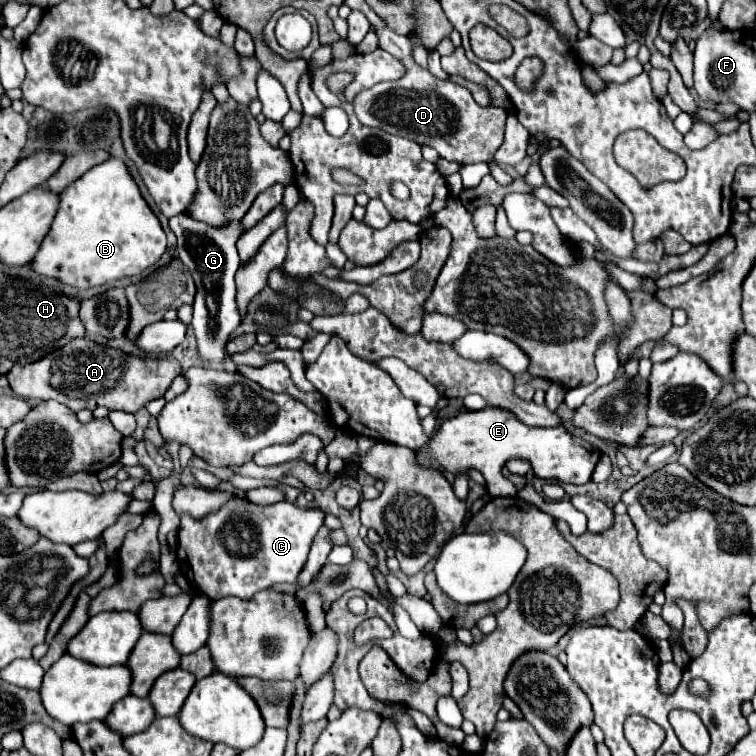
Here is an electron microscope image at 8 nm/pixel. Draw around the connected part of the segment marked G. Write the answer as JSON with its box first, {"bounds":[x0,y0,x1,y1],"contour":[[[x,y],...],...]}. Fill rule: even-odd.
{"bounds":[170,215,244,363],"contour":[[[176,215],[170,219],[170,229],[178,237],[178,257],[184,261],[184,265],[188,265],[198,289],[192,319],[198,353],[208,363],[220,363],[224,361],[224,357],[228,357],[226,343],[230,333],[240,325],[234,273],[240,267],[236,241],[244,233],[244,225],[242,221],[228,221],[228,225],[214,227],[204,221],[196,221],[190,215]]]}

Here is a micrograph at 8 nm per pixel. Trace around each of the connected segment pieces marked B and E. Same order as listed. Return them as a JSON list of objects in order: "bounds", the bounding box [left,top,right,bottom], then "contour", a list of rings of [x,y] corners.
[{"bounds":[32,157,166,289],"contour":[[[110,157],[60,193],[60,209],[32,267],[40,275],[58,277],[72,287],[88,289],[138,275],[154,265],[164,251],[166,233],[158,217],[144,201],[126,163]]]},{"bounds":[416,407,602,497],"contour":[[[484,407],[480,411],[464,411],[448,421],[432,435],[428,445],[416,451],[418,463],[430,469],[444,469],[450,473],[466,473],[470,467],[478,469],[486,479],[486,489],[492,497],[514,497],[518,490],[502,474],[508,459],[528,459],[536,477],[558,483],[588,483],[602,451],[584,445],[564,425],[530,427],[524,425],[512,411],[500,407]]]}]

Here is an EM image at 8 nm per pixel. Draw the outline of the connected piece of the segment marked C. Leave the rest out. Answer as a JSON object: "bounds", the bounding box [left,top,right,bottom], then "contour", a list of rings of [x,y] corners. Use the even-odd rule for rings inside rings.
{"bounds":[176,497,324,601],"contour":[[[232,497],[220,511],[208,517],[180,517],[176,549],[180,571],[198,593],[214,601],[230,595],[250,599],[254,593],[276,583],[294,585],[322,521],[324,513],[320,509],[300,509],[288,501],[264,507],[244,497]]]}

